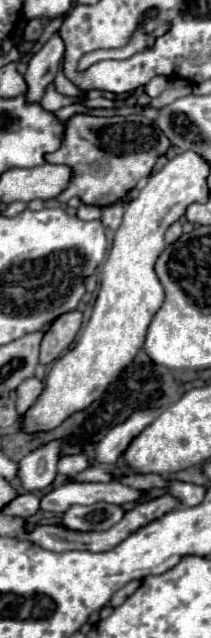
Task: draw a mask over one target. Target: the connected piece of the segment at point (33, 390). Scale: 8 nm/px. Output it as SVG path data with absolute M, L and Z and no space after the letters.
M38 378L24 380L16 390L16 410L18 410L18 414L24 416L30 410L30 406L38 400L40 394L42 394L42 382Z

